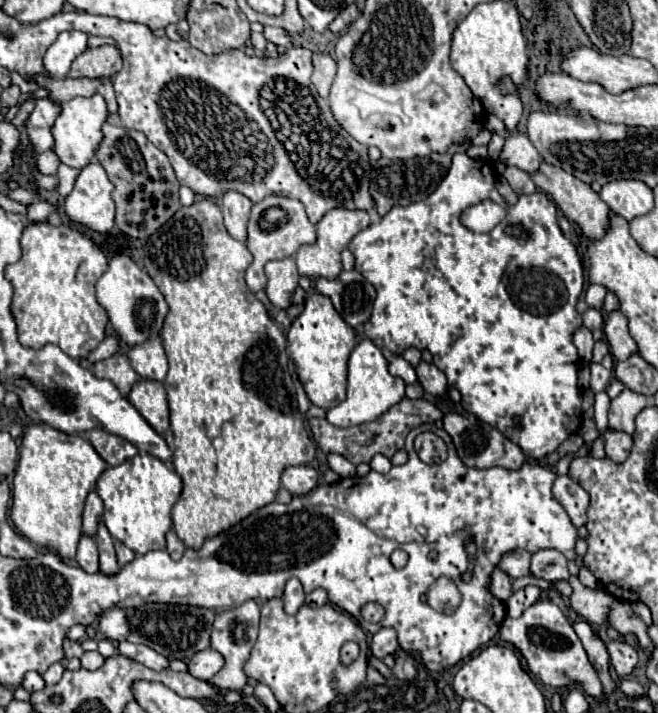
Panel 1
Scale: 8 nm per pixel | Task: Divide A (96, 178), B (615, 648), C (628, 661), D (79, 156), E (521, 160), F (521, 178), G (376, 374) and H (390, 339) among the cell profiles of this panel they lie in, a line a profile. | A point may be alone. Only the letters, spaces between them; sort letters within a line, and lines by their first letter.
A
B C
D
E
F
G
H

